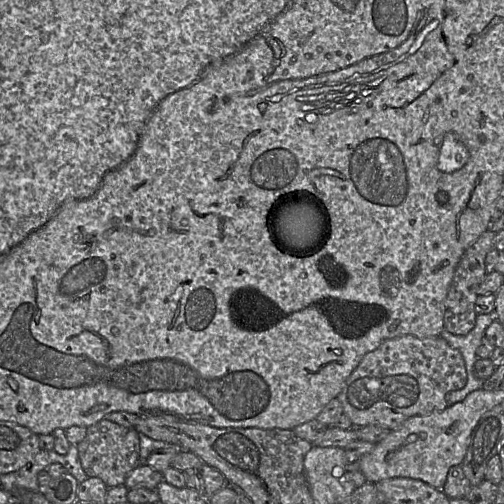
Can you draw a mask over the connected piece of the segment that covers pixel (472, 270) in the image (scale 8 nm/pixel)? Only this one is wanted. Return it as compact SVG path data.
M487 230L482 233L464 252L454 272L444 304L444 329L458 336L467 335L476 324L475 303L478 298L476 290L486 276L485 258L494 248L495 233Z

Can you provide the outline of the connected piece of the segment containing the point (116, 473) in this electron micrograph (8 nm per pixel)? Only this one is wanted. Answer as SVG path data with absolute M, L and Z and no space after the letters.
M103 418L87 427L87 434L77 444L78 455L88 477L98 477L105 485L123 485L128 474L140 465L140 437L134 427L125 427Z

